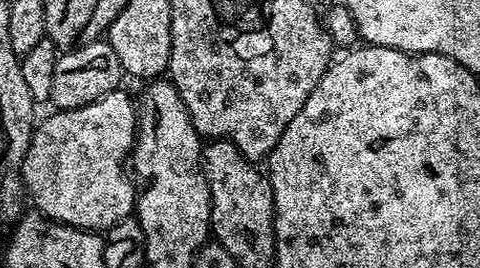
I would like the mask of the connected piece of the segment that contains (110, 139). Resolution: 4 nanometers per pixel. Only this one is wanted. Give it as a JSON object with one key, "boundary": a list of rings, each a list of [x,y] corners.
{"boundary":[[[125,88],[113,89],[108,95],[96,99],[96,103],[88,103],[84,107],[75,109],[63,109],[51,112],[51,117],[46,122],[39,124],[32,135],[32,143],[28,147],[28,155],[22,164],[22,183],[25,192],[30,192],[30,197],[34,200],[33,208],[41,213],[43,217],[57,221],[59,225],[70,225],[73,229],[89,229],[91,231],[105,231],[111,229],[113,225],[120,221],[125,221],[135,212],[136,190],[132,184],[131,174],[128,172],[128,158],[134,148],[134,134],[138,128],[138,111],[135,98],[129,97],[125,93]]]}

